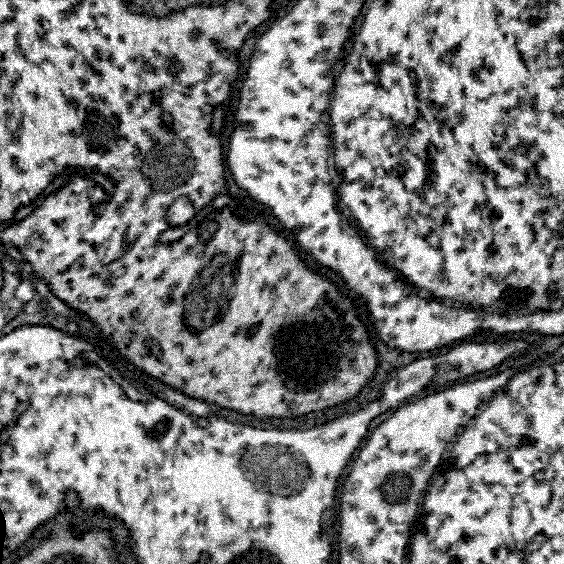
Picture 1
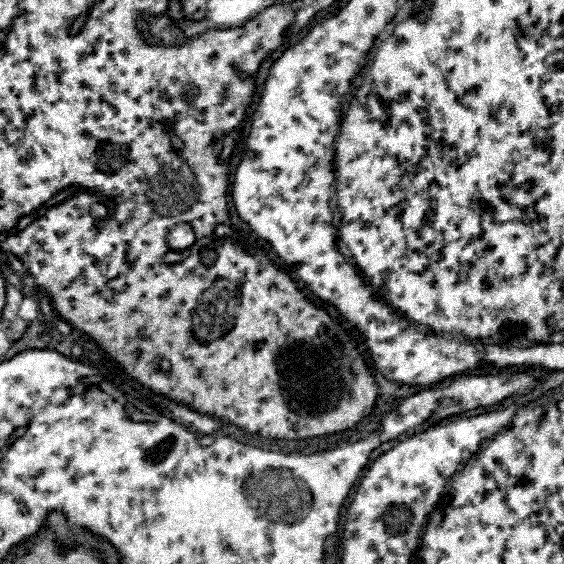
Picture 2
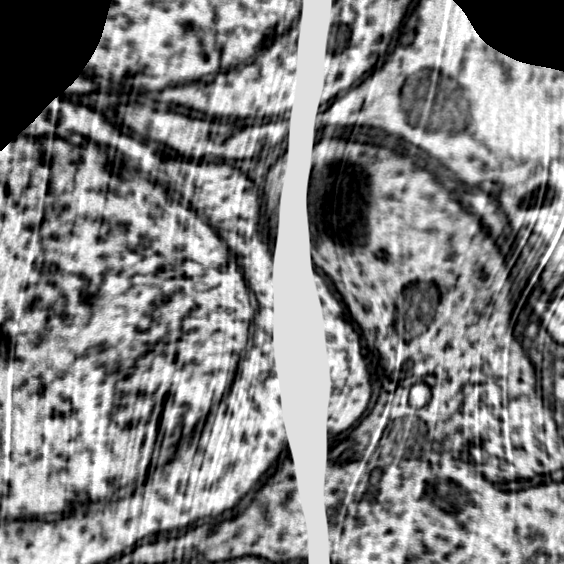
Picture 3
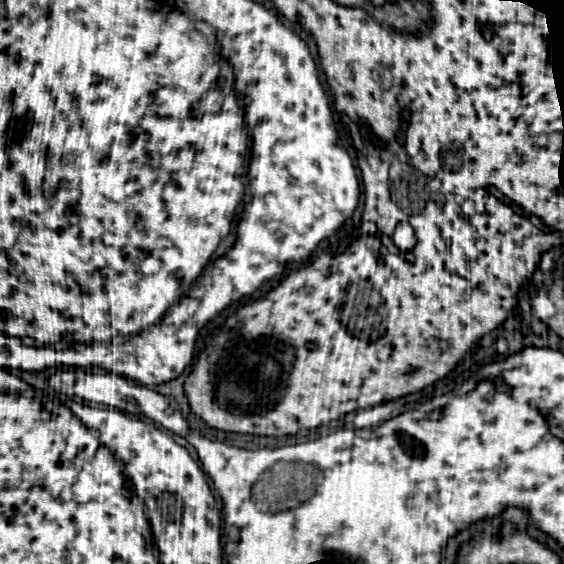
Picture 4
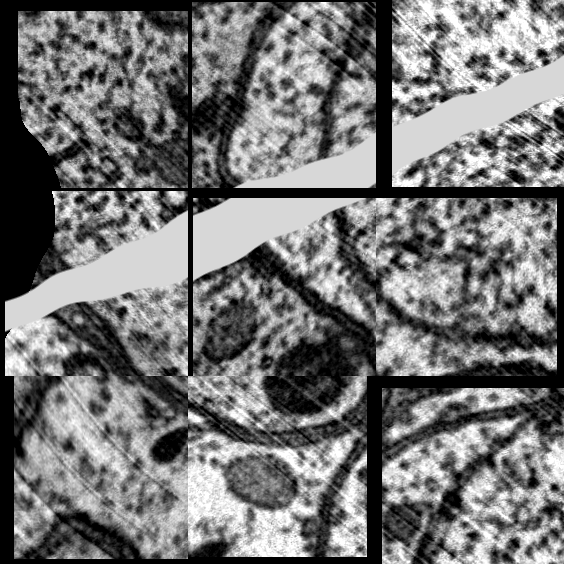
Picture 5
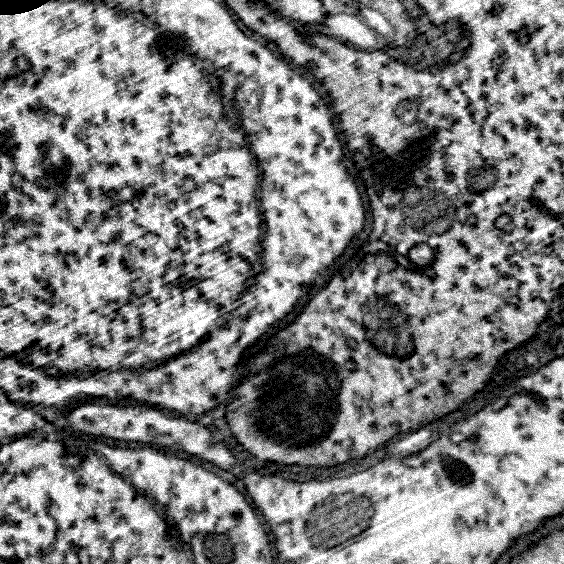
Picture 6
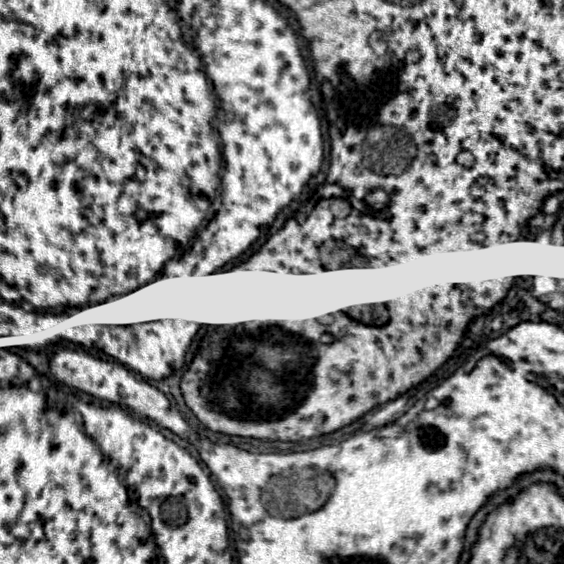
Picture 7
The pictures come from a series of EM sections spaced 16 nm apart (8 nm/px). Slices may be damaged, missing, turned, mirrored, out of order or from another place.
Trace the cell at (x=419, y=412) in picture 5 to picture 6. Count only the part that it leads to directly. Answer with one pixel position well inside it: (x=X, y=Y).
(x=139, y=425)

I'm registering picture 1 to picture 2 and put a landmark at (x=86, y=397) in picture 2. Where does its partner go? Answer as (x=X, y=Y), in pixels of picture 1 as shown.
(x=84, y=372)

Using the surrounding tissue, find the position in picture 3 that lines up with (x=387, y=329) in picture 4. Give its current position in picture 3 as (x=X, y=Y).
(x=440, y=303)

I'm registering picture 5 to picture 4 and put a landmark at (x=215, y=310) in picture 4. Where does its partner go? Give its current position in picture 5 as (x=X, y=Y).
(x=352, y=316)

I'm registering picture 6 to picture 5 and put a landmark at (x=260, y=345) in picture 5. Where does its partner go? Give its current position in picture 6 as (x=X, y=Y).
(x=356, y=346)

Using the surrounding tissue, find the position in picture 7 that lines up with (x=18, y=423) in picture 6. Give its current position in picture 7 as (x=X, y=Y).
(x=2, y=368)

